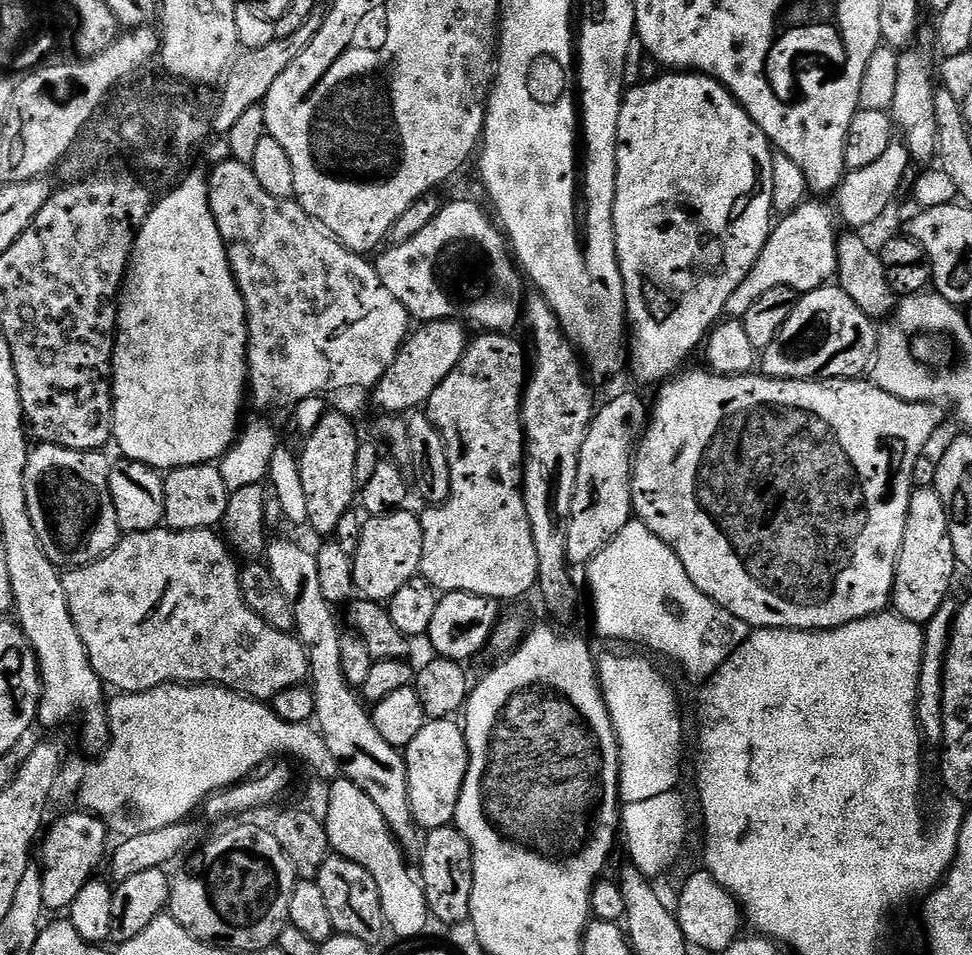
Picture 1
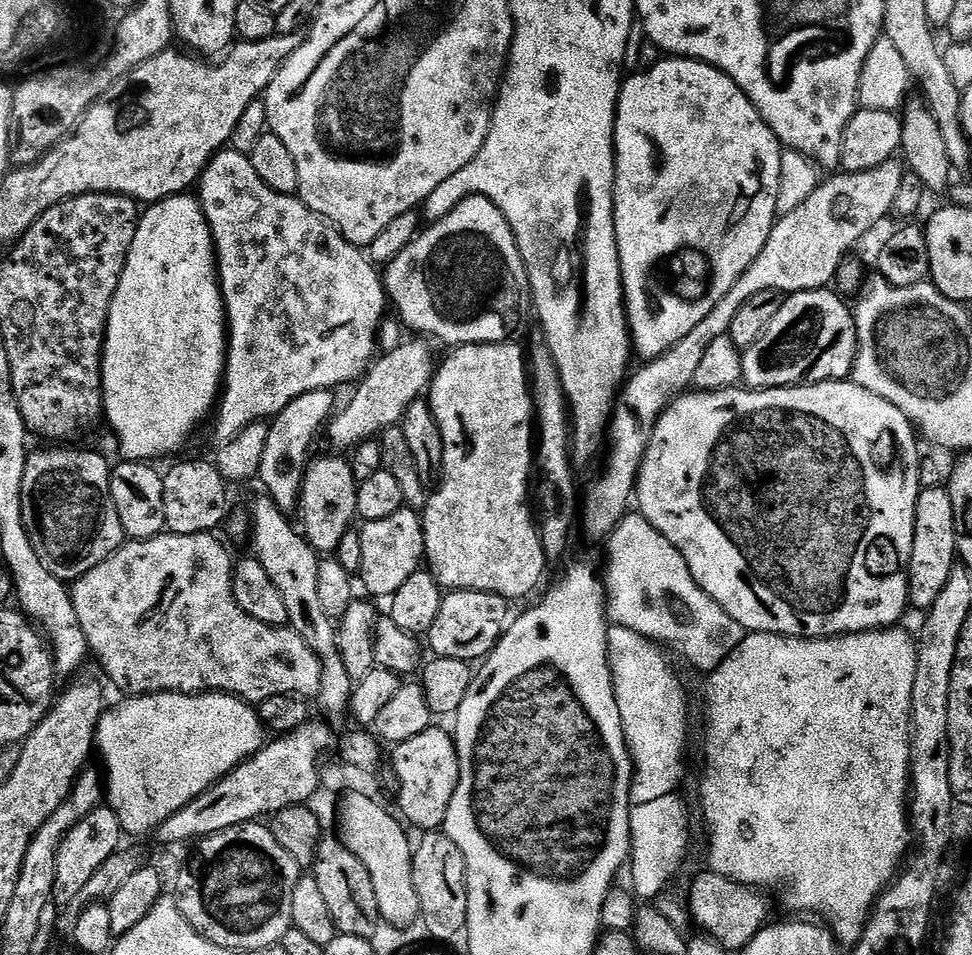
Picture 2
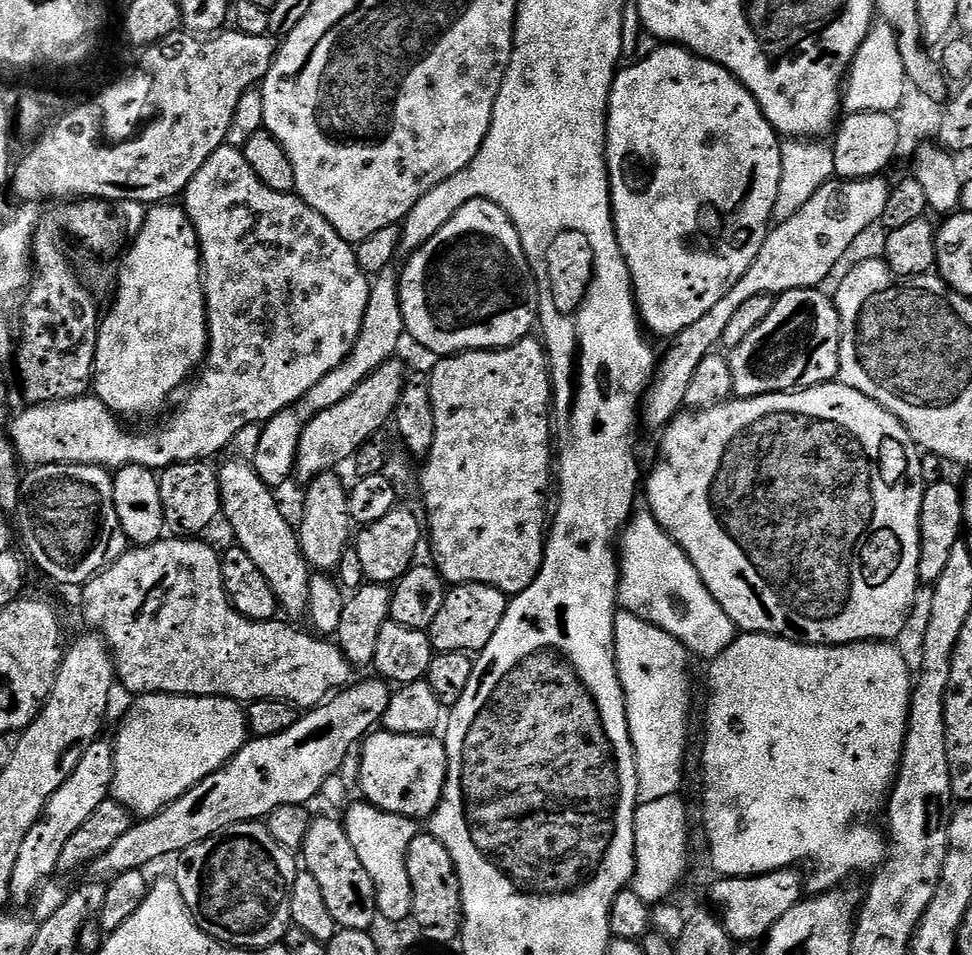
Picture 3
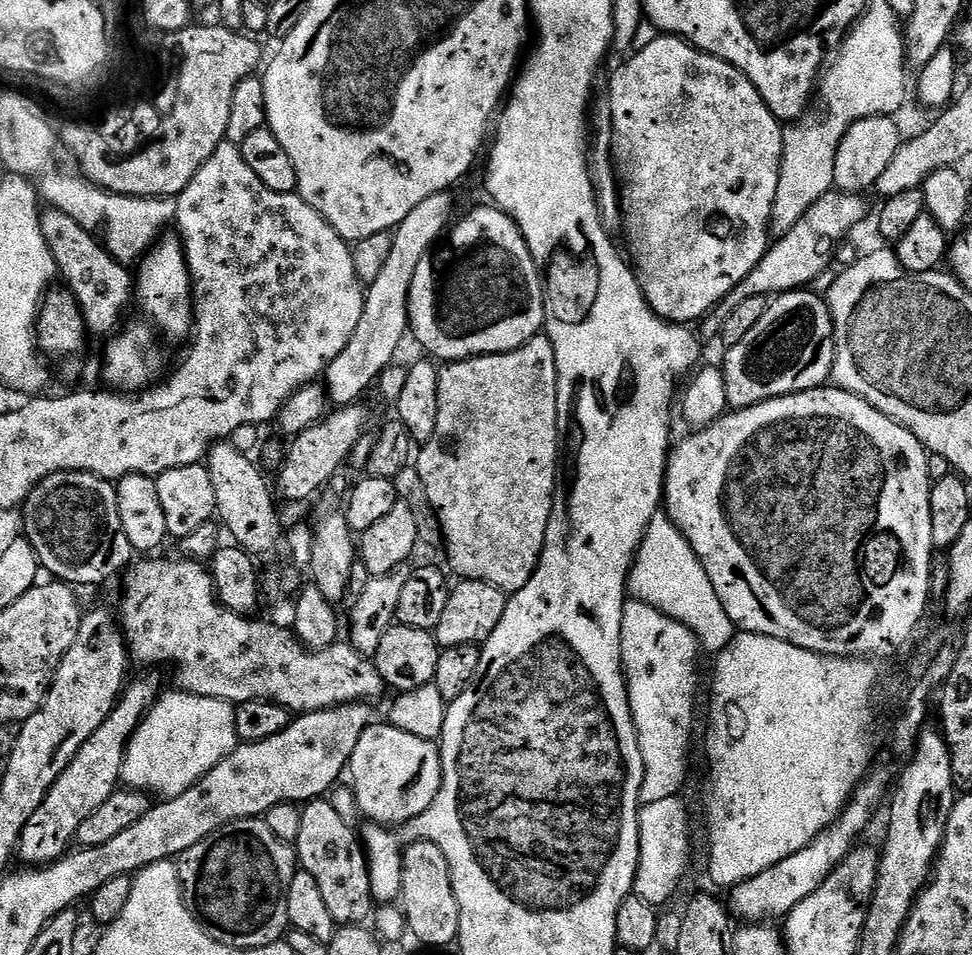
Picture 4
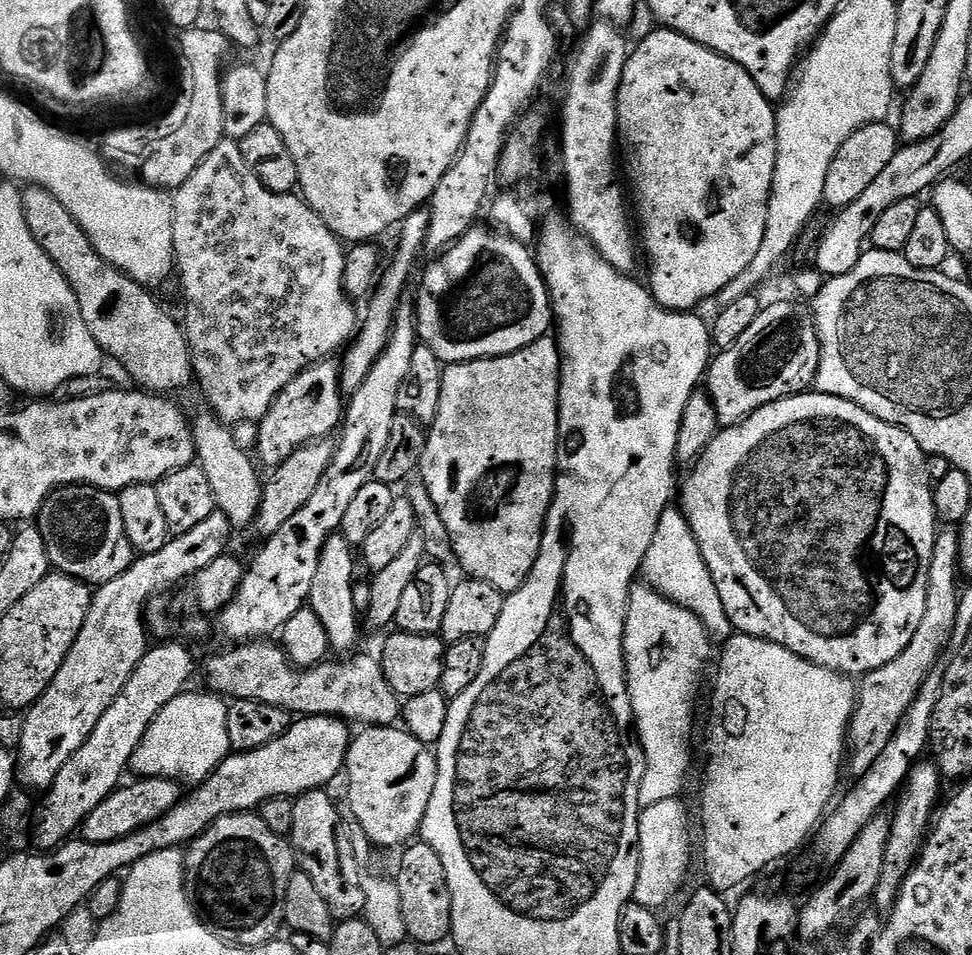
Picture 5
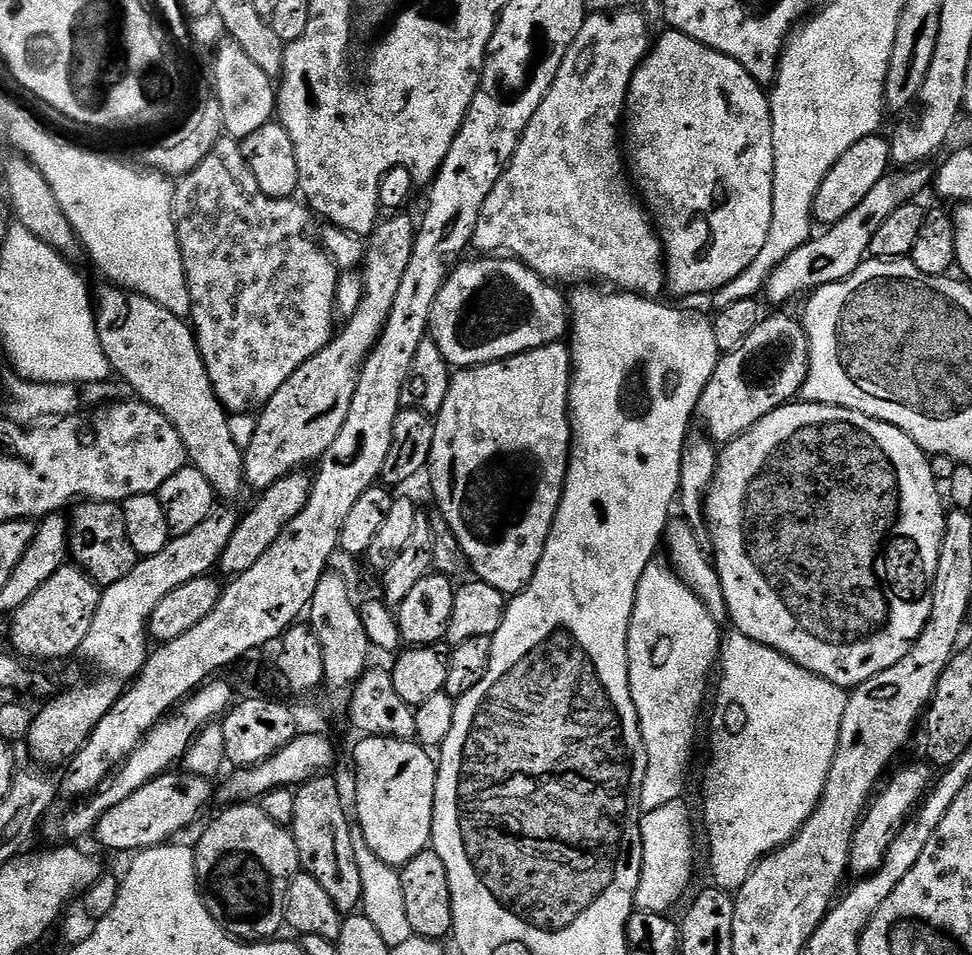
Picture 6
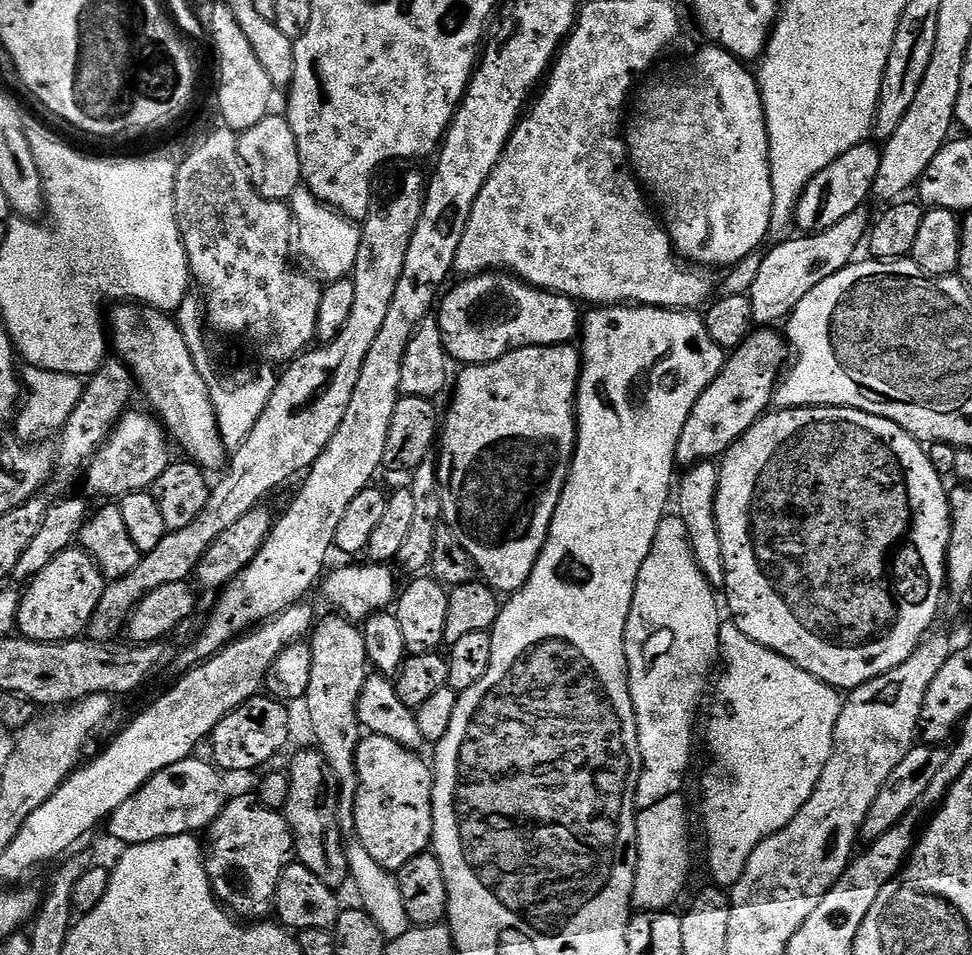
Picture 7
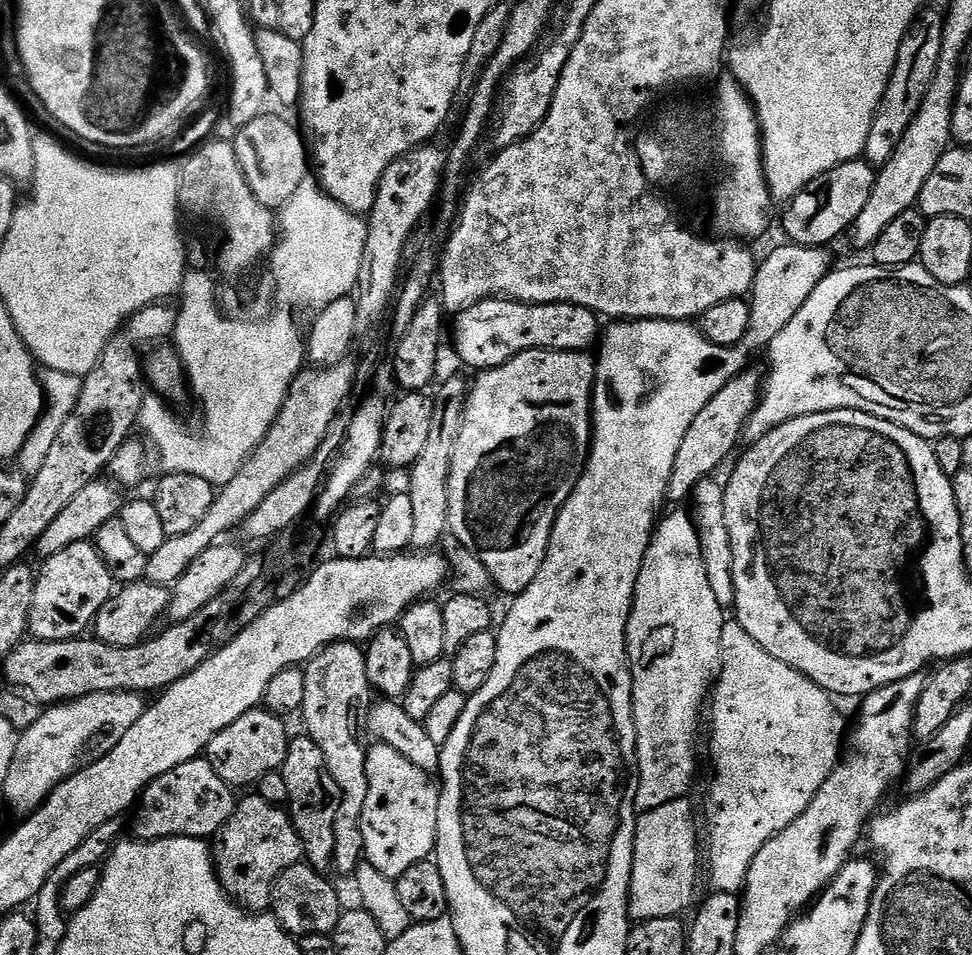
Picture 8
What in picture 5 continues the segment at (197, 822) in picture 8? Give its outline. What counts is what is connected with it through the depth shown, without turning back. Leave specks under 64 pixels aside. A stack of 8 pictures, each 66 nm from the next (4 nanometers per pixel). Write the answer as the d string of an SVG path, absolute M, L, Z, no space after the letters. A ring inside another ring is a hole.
M150 776L136 778L133 781L133 784L125 783L117 788L110 794L110 798L106 798L106 802L101 802L84 819L79 831L82 839L91 844L101 844L102 842L114 842L118 838L126 838L165 816L182 799L181 785L175 780L167 780L164 776Z

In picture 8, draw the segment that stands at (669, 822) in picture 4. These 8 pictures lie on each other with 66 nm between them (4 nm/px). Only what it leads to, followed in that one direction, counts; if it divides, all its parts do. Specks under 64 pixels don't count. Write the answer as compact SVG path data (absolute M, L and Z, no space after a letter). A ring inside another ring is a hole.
M666 803L637 817L629 917L636 922L674 918L691 902L700 854L694 850L688 805Z

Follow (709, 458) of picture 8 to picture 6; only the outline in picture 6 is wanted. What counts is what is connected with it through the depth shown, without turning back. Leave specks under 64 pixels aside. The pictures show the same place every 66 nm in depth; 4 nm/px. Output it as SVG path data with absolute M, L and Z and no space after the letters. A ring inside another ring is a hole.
M765 315L764 320L738 346L738 350L725 352L721 355L718 366L706 386L706 390L700 399L698 420L705 424L707 435L717 445L729 444L738 439L743 432L750 430L759 420L766 418L774 409L795 401L801 395L804 383L808 377L808 363L810 362L810 350L808 349L808 335L803 323L792 316Z

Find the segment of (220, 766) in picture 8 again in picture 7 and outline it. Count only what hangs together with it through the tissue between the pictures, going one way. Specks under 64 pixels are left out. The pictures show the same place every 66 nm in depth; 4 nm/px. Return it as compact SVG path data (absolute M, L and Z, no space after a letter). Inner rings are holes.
M257 694L242 706L222 718L210 737L215 767L221 773L252 772L263 764L268 764L288 744L292 736L292 716L281 701L267 694Z

